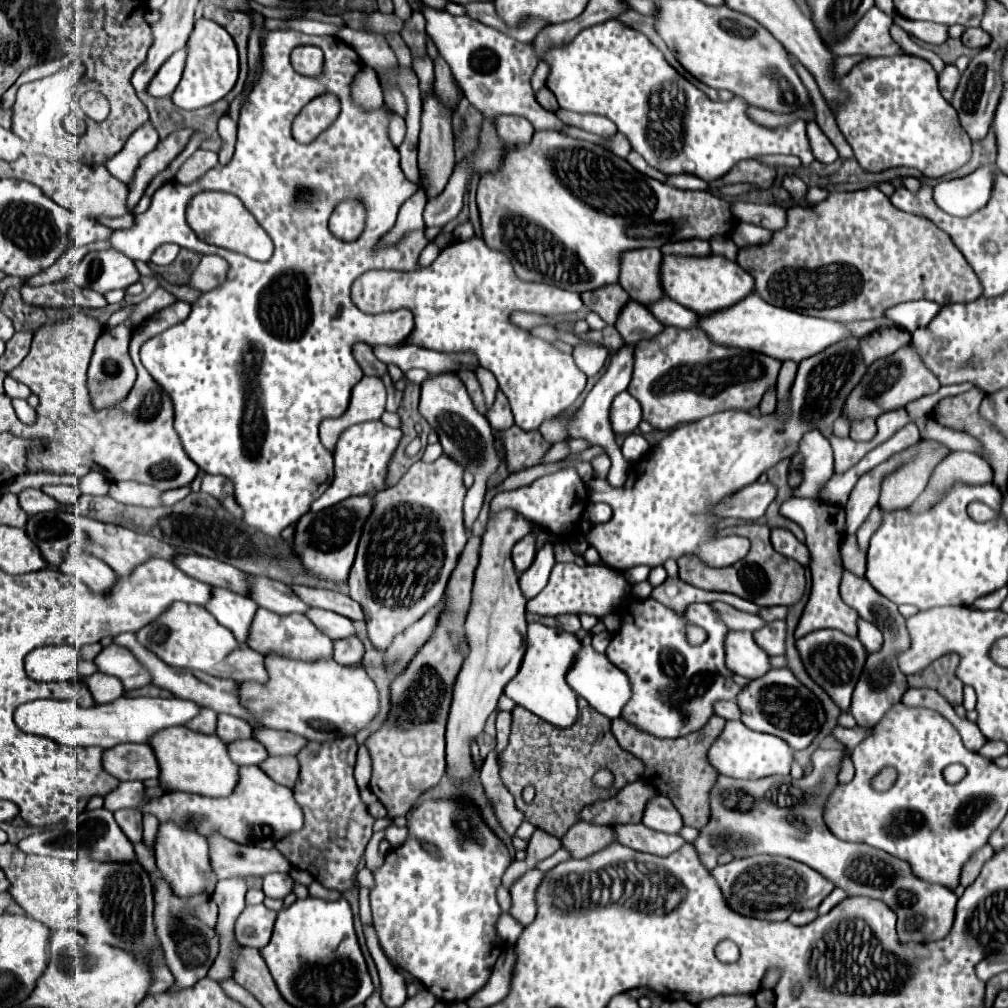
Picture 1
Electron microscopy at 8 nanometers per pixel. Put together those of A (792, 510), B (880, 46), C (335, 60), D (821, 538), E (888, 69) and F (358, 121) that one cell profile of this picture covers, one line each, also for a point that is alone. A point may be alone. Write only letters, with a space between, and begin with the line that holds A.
A D
B
C F
E

